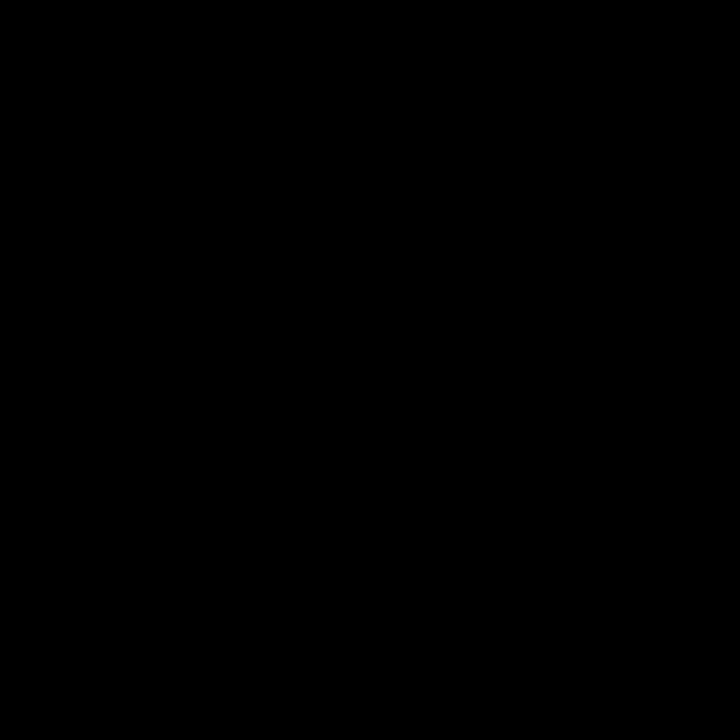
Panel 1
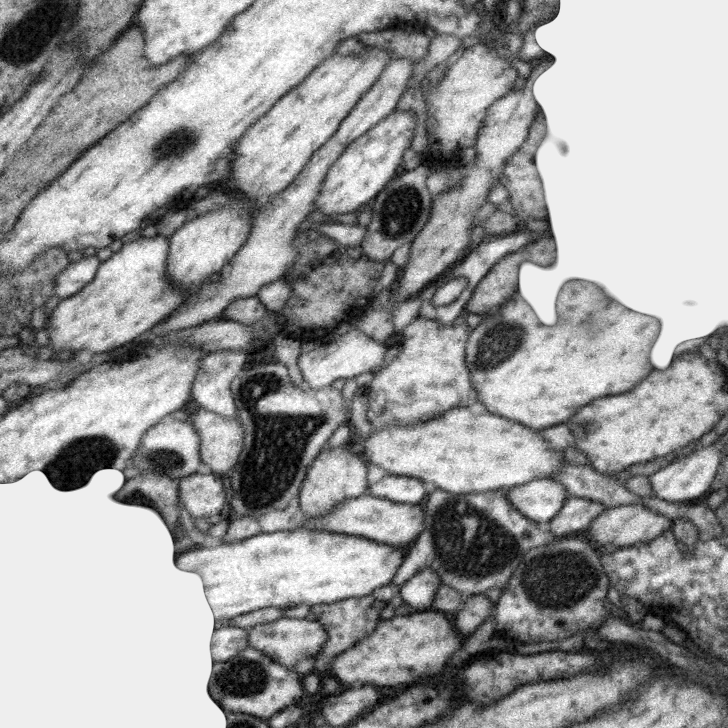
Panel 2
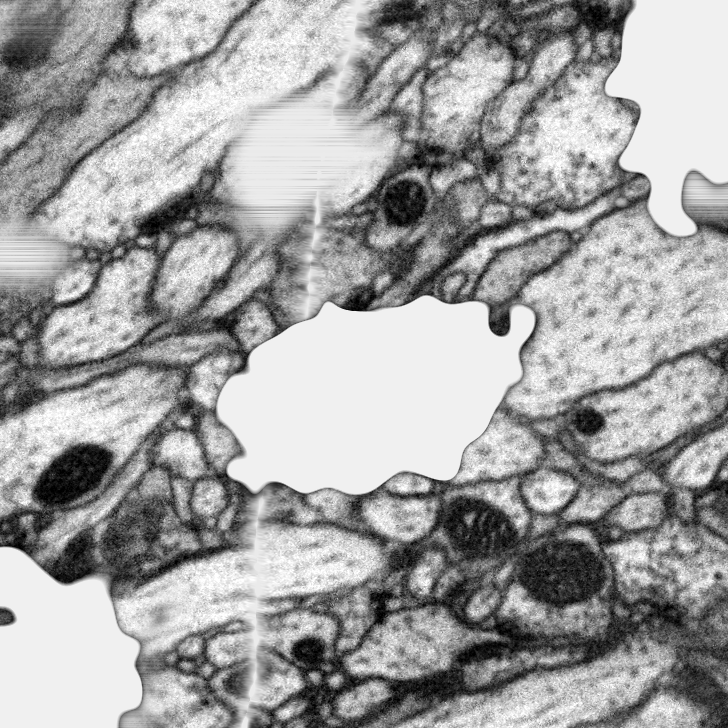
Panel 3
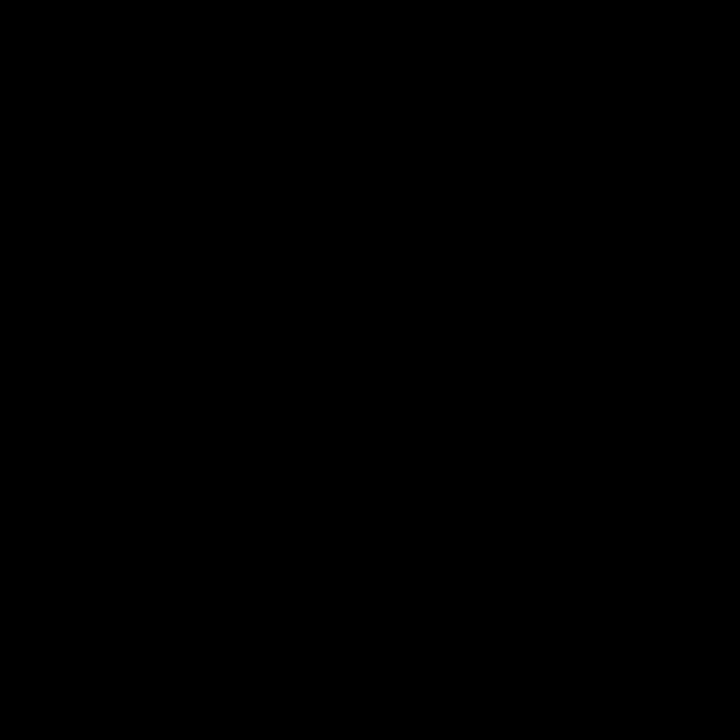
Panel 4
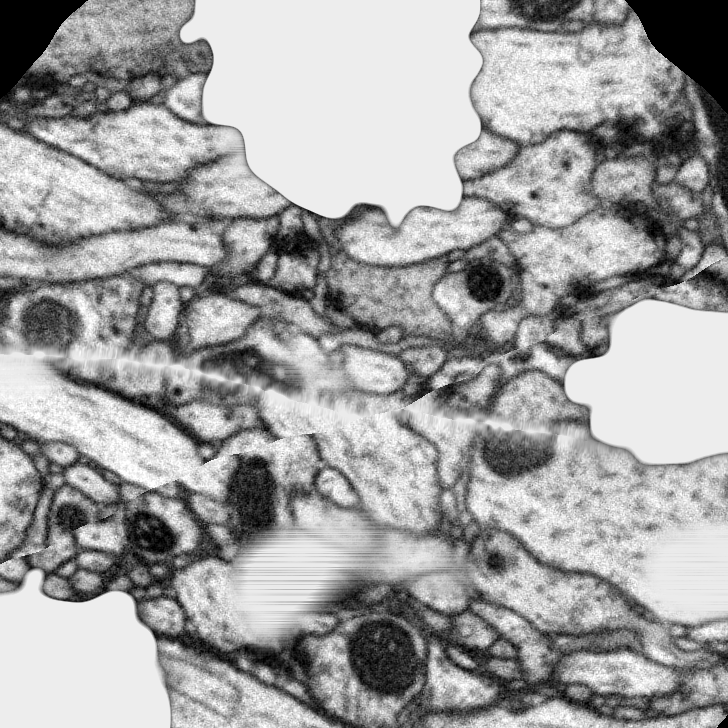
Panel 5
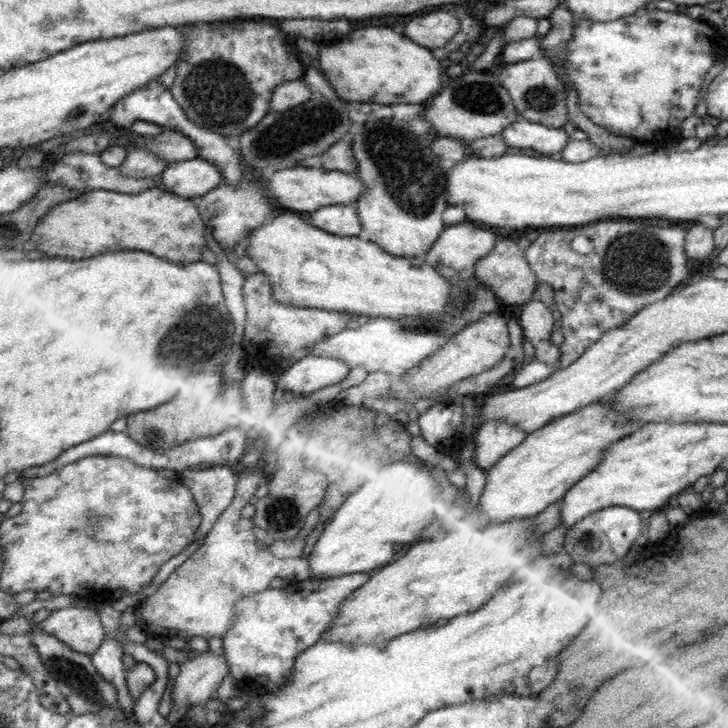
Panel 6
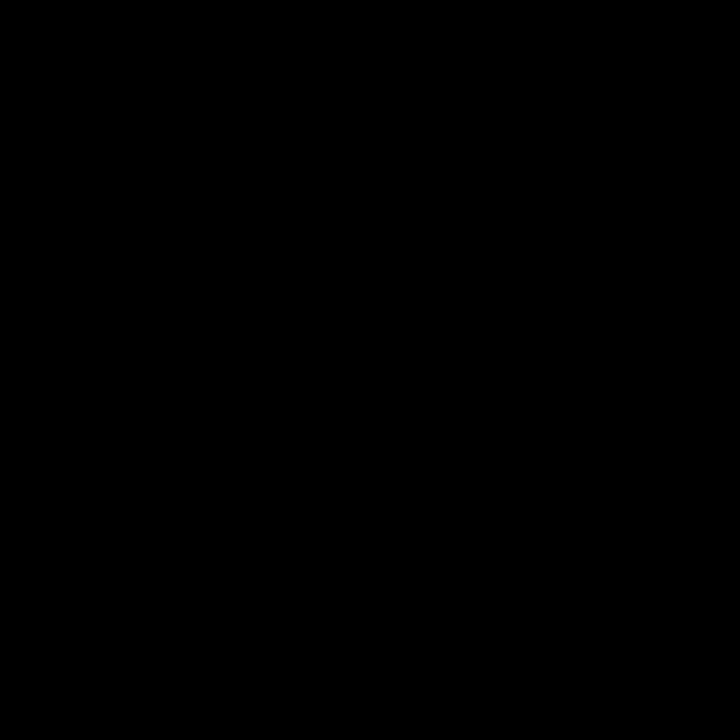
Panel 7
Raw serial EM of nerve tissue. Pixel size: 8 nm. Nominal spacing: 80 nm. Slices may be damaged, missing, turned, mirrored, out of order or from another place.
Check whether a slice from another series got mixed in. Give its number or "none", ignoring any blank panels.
none

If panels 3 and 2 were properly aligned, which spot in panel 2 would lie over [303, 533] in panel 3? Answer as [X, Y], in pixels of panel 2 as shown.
[302, 539]

